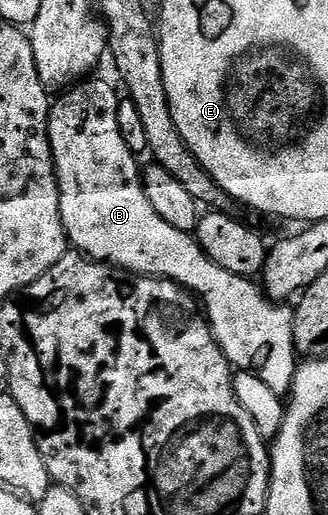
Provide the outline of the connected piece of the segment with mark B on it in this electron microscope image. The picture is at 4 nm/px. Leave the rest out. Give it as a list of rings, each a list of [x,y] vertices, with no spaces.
[[[83,79],[71,85],[62,95],[56,96],[49,115],[49,139],[55,160],[55,177],[59,181],[61,219],[68,242],[93,261],[106,261],[129,273],[173,281],[194,294],[198,300],[200,297],[207,308],[205,316],[211,326],[211,334],[232,366],[239,371],[258,373],[278,397],[286,398],[290,394],[297,368],[294,312],[290,308],[286,309],[286,304],[272,301],[252,278],[238,277],[225,271],[225,267],[213,263],[213,259],[206,257],[192,234],[177,231],[177,227],[157,215],[153,203],[149,203],[149,195],[145,195],[143,190],[141,165],[135,162],[138,161],[136,154],[125,147],[125,139],[121,139],[121,127],[117,127],[120,94],[115,94],[114,87],[107,81],[91,80]]]

